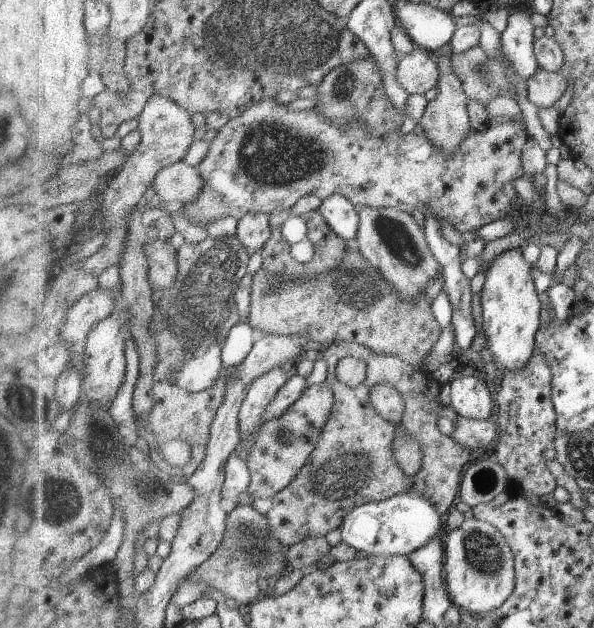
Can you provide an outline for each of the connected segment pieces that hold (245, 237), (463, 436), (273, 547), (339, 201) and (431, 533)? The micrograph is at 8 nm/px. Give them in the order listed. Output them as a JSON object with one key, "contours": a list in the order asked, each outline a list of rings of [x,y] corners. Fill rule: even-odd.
{"contours":[[[[250,213],[239,222],[238,240],[250,255],[264,250],[274,235],[273,218],[269,214]]],[[[458,415],[452,422],[455,426],[449,437],[462,446],[468,446],[470,450],[482,450],[498,438],[498,425],[493,417],[488,420],[476,420]]],[[[240,506],[234,509],[229,516],[228,524],[224,546],[197,568],[198,572],[192,576],[192,582],[210,582],[222,590],[228,601],[233,598],[241,606],[249,608],[260,600],[260,580],[272,576],[279,578],[284,573],[284,566],[288,566],[287,558],[284,556],[286,548],[280,544],[278,538],[270,534],[269,517],[254,508]]],[[[333,194],[321,200],[319,211],[328,226],[349,243],[356,240],[360,226],[359,209],[342,194]]],[[[408,490],[383,501],[369,502],[354,508],[340,526],[342,542],[355,552],[366,552],[370,556],[389,557],[407,555],[426,547],[444,529],[444,519],[425,494]]]]}

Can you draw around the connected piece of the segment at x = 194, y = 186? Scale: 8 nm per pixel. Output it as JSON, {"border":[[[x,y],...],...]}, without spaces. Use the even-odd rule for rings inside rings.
{"border":[[[184,160],[163,168],[153,186],[166,202],[174,202],[175,199],[183,203],[194,202],[204,190],[204,178],[199,167],[190,166]]]}

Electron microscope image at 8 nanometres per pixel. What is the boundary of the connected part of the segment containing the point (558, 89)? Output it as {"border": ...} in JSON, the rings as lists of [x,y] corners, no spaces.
{"border":[[[542,69],[534,72],[525,83],[528,100],[539,109],[554,107],[556,100],[568,90],[567,80],[563,74]]]}

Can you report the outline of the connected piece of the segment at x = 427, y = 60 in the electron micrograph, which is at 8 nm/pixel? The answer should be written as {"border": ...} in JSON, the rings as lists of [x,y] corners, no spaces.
{"border":[[[415,46],[412,52],[400,54],[398,59],[396,77],[409,95],[423,95],[437,86],[440,72],[433,52]]]}

